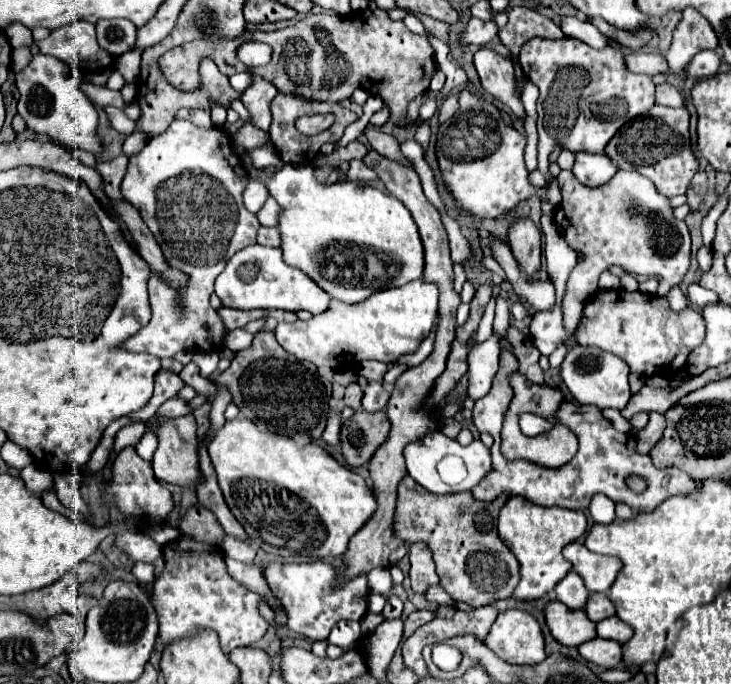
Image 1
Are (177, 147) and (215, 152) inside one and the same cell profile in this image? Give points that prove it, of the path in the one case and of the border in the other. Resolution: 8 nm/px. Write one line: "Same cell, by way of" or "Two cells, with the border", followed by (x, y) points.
Same cell, by way of (199, 159)

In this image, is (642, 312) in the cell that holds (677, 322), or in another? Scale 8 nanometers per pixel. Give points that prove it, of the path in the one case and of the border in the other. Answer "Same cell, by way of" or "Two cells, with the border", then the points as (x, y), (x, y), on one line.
Same cell, by way of (659, 312)

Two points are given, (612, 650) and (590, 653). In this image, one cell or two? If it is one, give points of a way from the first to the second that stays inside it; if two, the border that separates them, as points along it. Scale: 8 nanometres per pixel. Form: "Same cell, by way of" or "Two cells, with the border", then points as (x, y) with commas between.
Same cell, by way of (602, 646)

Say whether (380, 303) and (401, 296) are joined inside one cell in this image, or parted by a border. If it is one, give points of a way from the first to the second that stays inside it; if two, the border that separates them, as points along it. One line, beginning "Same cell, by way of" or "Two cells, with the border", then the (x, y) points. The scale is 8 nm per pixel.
Same cell, by way of (390, 298)

